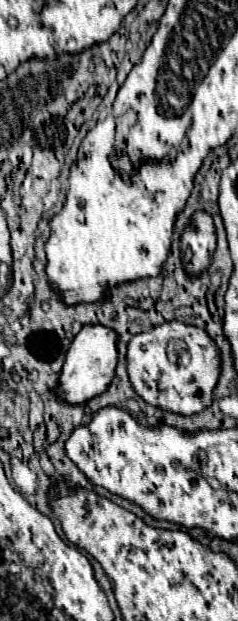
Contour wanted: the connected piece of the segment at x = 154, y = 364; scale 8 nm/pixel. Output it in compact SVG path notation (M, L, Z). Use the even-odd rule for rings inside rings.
M178 320L154 326L152 330L142 332L130 340L126 362L132 388L148 404L176 414L202 412L212 404L214 388L220 378L220 350L216 342L208 336L208 332L204 332L204 328L182 324ZM170 340L186 340L186 350L190 358L186 364L178 364L168 358L166 350Z

